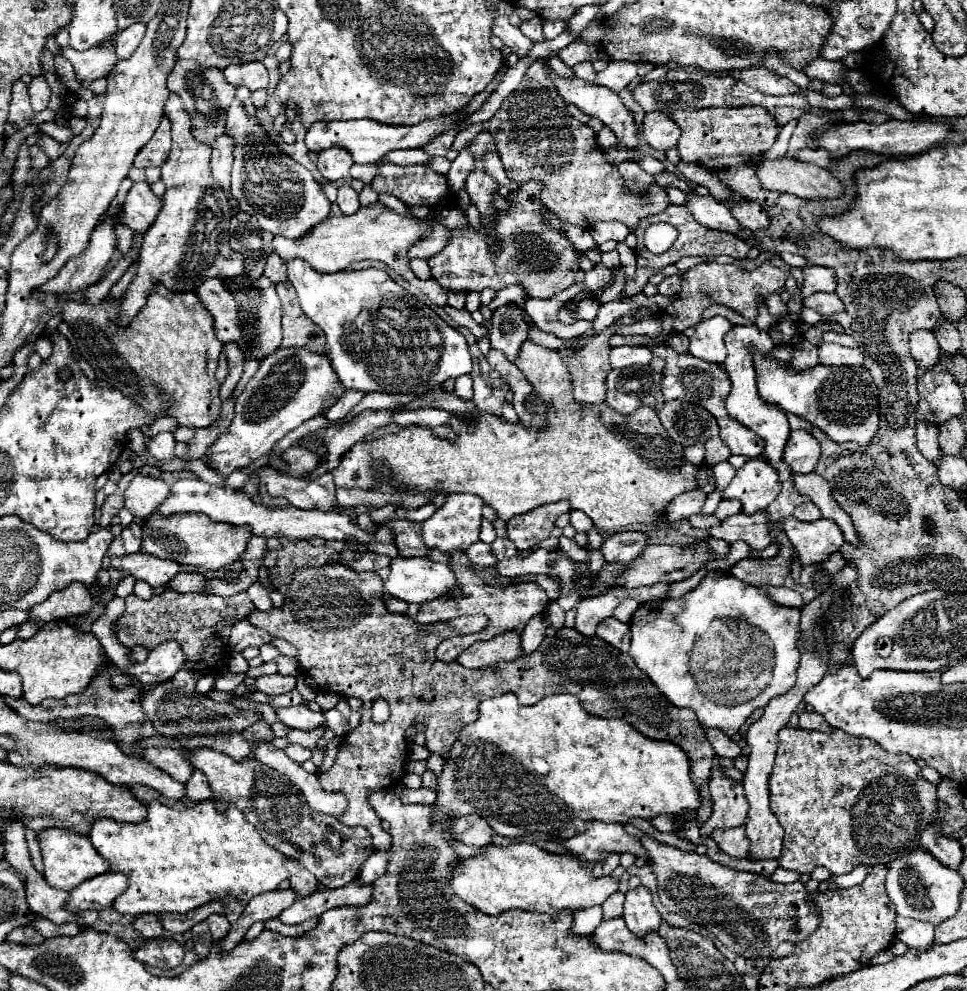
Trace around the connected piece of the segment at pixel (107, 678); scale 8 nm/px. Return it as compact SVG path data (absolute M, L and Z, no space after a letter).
M103 667L103 671L99 671L99 675L95 675L95 679L91 679L91 687L87 687L79 695L69 695L65 699L47 699L33 707L23 699L13 699L13 697L5 697L5 699L23 719L29 719L29 721L55 721L59 717L75 719L75 717L85 717L85 715L99 717L115 729L115 737L119 737L119 747L123 753L141 755L141 749L133 749L133 743L139 741L141 737L155 735L153 723L143 713L143 707L139 707L139 695L143 695L143 691L145 689L137 687L137 685L125 687L123 691L115 691L115 687L111 687L111 675L107 675L107 667Z

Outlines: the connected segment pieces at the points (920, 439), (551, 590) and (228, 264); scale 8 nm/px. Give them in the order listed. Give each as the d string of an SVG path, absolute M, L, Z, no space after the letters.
M917 421L917 449L927 457L931 463L937 463L941 457L941 449L937 443L937 427L931 427L927 421Z
M524 575L515 577L518 581L535 581L545 590L551 600L559 598L558 583L552 577L546 575Z
M169 93L165 101L165 117L173 125L173 147L169 159L163 163L161 181L165 183L167 191L163 195L163 207L147 229L143 247L139 253L139 267L133 283L123 295L119 325L127 325L137 311L145 305L147 295L155 283L163 283L171 291L193 291L203 279L209 277L241 277L245 275L245 257L235 253L229 243L229 221L231 221L231 205L227 201L227 217L223 211L213 215L209 209L199 209L203 195L207 189L217 191L217 183L209 169L211 147L201 145L191 135L191 121L179 95Z

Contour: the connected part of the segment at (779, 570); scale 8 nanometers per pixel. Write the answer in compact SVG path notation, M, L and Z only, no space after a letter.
M777 525L777 541L780 544L780 551L775 557L745 558L731 569L731 575L751 585L783 585L783 579L791 571L793 549L791 541L787 539L787 535L779 525Z

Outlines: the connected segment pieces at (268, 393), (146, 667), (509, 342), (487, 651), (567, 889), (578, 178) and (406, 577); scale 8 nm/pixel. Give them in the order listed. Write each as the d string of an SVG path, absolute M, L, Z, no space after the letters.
M279 347L263 359L257 373L249 379L243 393L235 401L235 417L213 447L209 449L209 465L227 477L249 461L267 455L273 445L303 421L327 411L343 397L345 389L331 367L327 353L315 353L307 347Z
M161 643L153 649L141 665L131 667L127 673L137 677L143 685L163 683L171 679L179 669L183 669L183 651L177 643Z
M499 307L493 313L493 327L489 333L491 347L505 353L507 359L515 361L521 345L527 339L527 323L519 311L511 307Z
M507 631L507 635L497 635L487 643L473 643L457 657L457 661L469 669L483 669L499 661L515 659L521 653L521 635L515 635L515 631Z
M489 843L481 849L481 855L459 859L453 867L449 867L449 885L461 901L473 905L485 915L521 909L557 917L561 909L575 911L601 905L611 893L617 891L617 879L595 879L591 873L581 869L581 863L575 857L547 853L533 843L511 843L507 847Z
M539 63L529 65L519 89L511 91L501 109L487 121L487 131L495 139L507 177L515 183L529 179L543 181L543 203L569 225L587 229L597 221L621 221L629 231L635 231L641 219L669 205L665 187L655 185L647 195L635 195L623 187L623 177L617 167L605 161L595 137L589 137L585 127L581 129L581 125L567 115L565 101Z
M397 557L391 561L389 579L383 585L383 593L403 599L407 603L427 603L437 599L439 595L447 595L455 591L455 573L441 563L427 561L425 557Z

